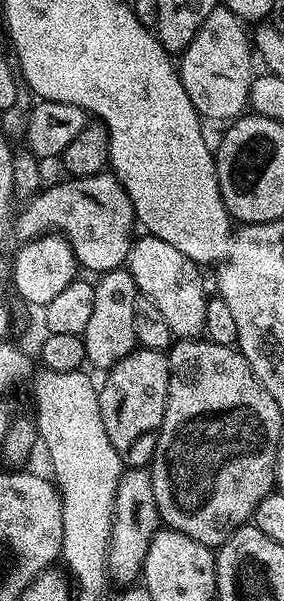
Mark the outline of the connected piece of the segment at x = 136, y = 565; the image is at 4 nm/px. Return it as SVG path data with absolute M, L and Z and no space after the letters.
M124 470L115 490L115 504L111 514L111 543L107 549L107 573L112 584L131 585L140 578L143 561L147 556L147 544L151 542L160 525L150 470Z

